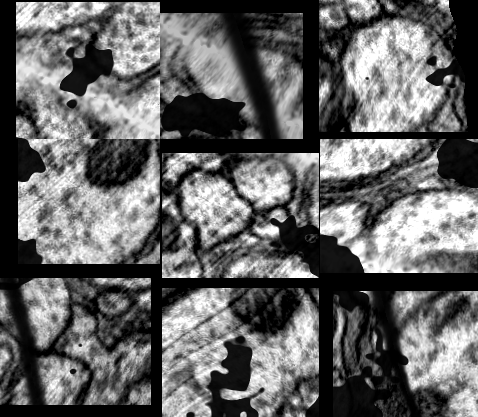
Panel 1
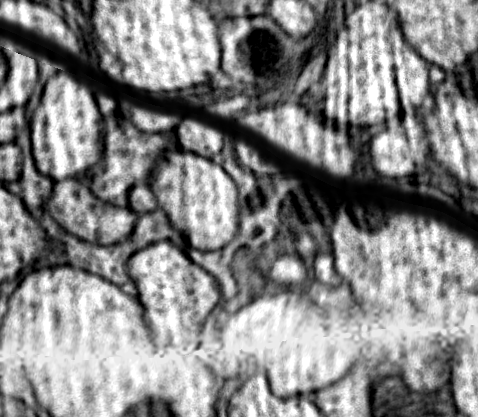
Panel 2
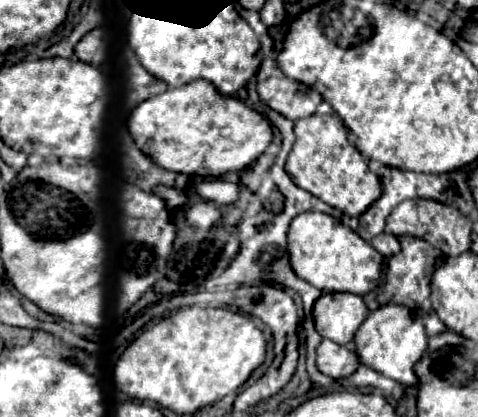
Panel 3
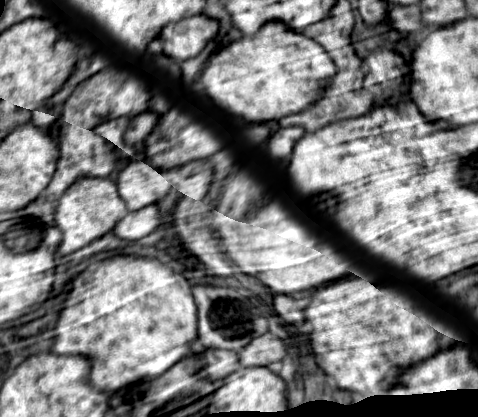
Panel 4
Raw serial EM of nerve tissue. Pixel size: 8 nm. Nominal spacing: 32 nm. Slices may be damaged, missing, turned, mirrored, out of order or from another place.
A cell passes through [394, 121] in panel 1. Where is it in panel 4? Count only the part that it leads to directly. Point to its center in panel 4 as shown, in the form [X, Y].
[477, 69]

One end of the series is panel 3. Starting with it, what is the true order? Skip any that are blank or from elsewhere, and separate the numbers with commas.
3, 2, 4, 1

